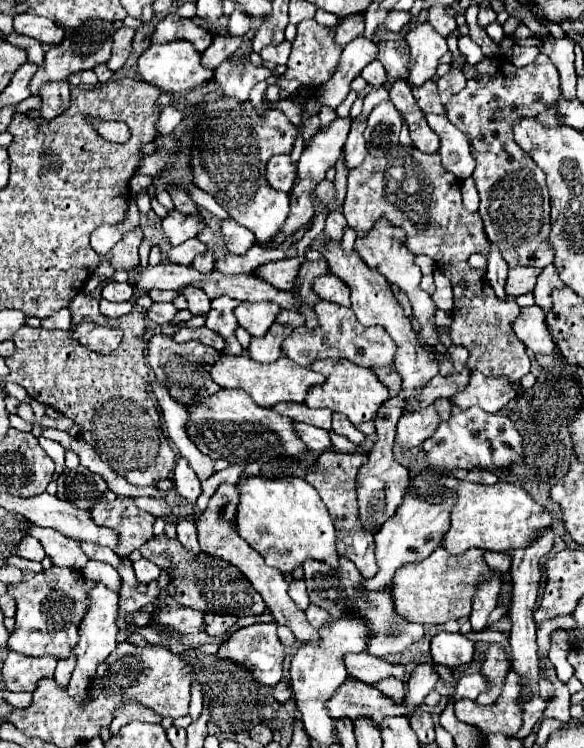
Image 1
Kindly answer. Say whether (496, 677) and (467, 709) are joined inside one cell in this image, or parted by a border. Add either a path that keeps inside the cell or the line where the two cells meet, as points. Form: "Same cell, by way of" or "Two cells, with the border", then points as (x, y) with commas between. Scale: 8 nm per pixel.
Two cells, with the border (476, 701), (479, 706), (491, 706), (492, 703), (498, 702), (504, 683), (512, 669)

